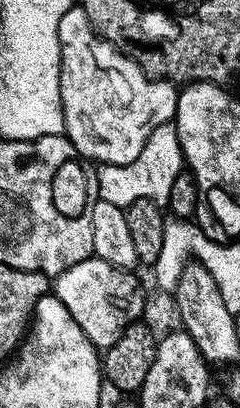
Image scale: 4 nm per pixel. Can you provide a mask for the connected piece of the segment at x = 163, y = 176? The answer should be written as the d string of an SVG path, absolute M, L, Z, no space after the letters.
M175 124L160 125L146 139L146 147L142 147L142 155L129 165L100 165L96 169L98 179L99 200L106 203L126 207L138 199L150 199L158 206L165 206L170 190L174 185L174 177L182 171L182 150L176 137Z

